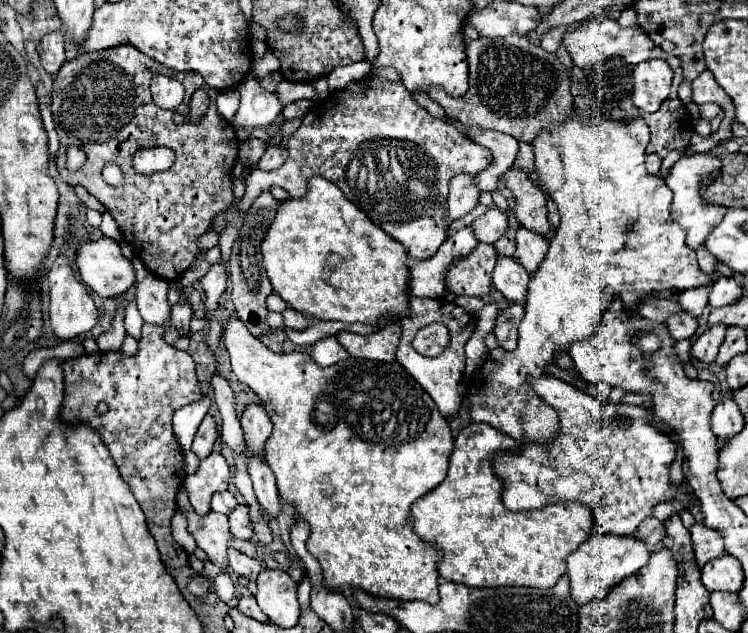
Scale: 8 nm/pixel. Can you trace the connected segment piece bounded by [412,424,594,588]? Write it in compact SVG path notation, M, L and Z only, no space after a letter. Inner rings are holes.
M468 424L454 440L446 480L412 504L414 532L442 552L440 578L474 588L550 588L566 574L566 556L590 536L592 512L582 504L558 502L524 512L504 508L502 484L492 472L492 454L515 452L518 446L488 424Z

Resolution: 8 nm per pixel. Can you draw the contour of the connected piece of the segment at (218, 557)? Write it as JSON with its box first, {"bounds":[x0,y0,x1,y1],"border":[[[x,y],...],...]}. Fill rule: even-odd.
{"bounds":[178,488,256,568],"border":[[[184,488],[178,494],[178,508],[186,510],[188,516],[188,532],[194,536],[196,546],[206,552],[206,556],[216,564],[218,568],[228,566],[228,550],[236,548],[244,554],[256,556],[256,546],[250,540],[236,538],[228,528],[228,516],[210,512],[206,516],[198,516],[188,500],[184,498]]]}

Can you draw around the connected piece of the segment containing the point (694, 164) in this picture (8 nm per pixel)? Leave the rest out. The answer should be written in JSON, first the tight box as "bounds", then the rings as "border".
{"bounds":[664,150,726,248],"border":[[[692,150],[686,152],[684,158],[680,158],[668,172],[668,176],[664,176],[666,186],[674,192],[674,202],[672,202],[672,220],[676,224],[680,224],[686,230],[686,242],[690,248],[696,248],[700,244],[704,244],[706,234],[710,234],[710,230],[722,220],[722,214],[726,214],[724,206],[712,206],[702,202],[698,186],[702,178],[708,176],[716,176],[720,170],[720,160],[716,156],[710,154],[694,154]]]}

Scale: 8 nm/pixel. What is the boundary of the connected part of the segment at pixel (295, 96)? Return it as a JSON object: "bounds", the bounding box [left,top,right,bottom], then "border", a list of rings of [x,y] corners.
{"bounds":[276,80,316,106],"border":[[[280,80],[276,86],[276,96],[282,102],[282,106],[292,104],[300,98],[308,98],[308,100],[316,100],[316,92],[314,92],[314,84],[302,84],[302,82],[286,82]]]}

